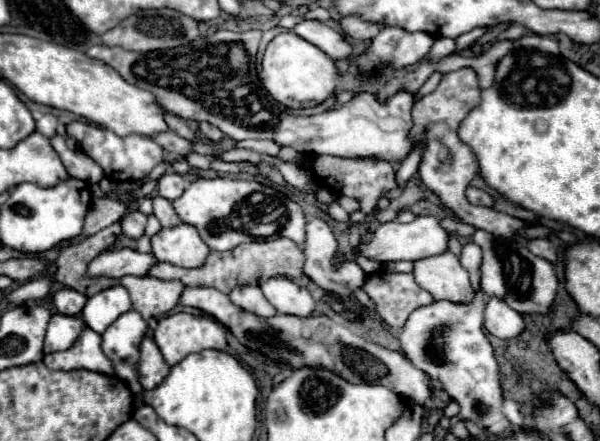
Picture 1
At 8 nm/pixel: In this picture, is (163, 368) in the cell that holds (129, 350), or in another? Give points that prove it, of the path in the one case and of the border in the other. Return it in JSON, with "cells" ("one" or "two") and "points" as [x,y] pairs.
{"cells":"two","points":[[143,390],[134,364],[138,361],[140,355],[139,347],[141,341],[149,334]]}

